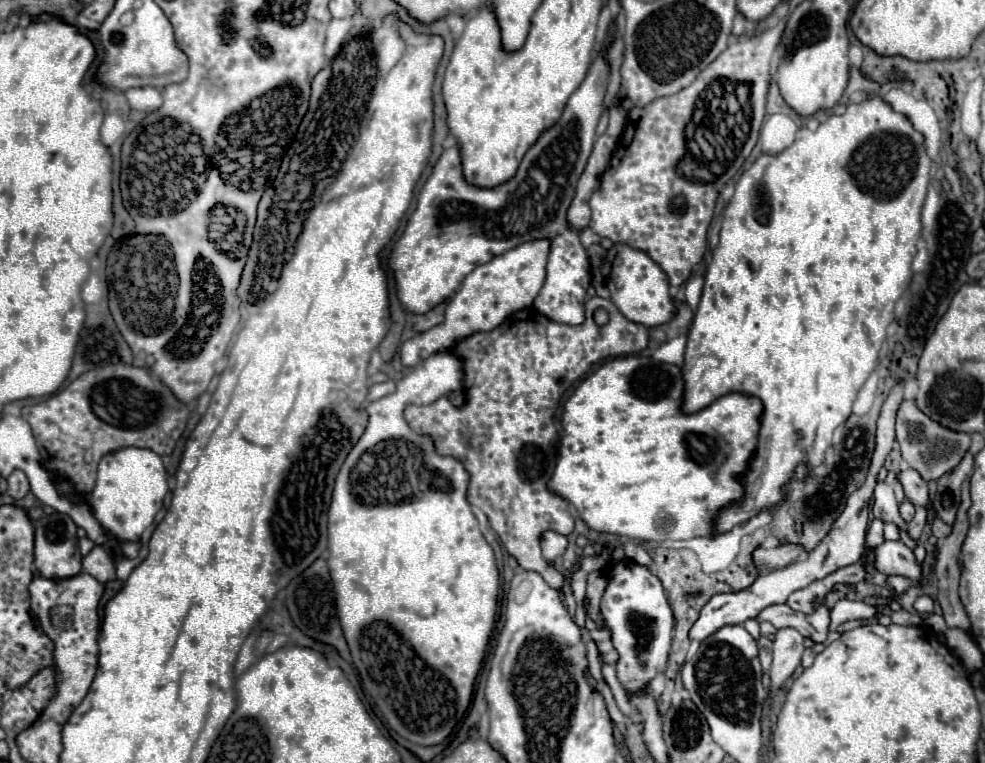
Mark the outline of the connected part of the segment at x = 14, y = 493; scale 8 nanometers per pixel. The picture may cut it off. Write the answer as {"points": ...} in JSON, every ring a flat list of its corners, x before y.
{"points":[[15,470,9,478,7,478,7,494,15,500,23,498,29,492,29,482,27,476,21,470]]}

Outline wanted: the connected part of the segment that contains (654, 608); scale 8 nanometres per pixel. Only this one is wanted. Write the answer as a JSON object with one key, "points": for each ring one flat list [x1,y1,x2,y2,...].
{"points":[[627,558,613,562,607,570,607,588,601,596,601,616,613,634,613,648,619,658,615,664,617,680,627,694,643,692,651,680,667,668,675,618,661,580,647,568]]}

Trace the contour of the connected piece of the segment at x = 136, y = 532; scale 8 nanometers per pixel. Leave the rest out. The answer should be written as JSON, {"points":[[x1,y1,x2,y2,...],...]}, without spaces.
{"points":[[123,448,99,462,95,492,87,496,87,504,113,538,119,542,139,542,141,534,155,522,167,490,167,470,155,452,147,448]]}

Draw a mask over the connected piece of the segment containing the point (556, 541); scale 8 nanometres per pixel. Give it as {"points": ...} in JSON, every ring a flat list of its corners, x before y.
{"points":[[547,530,541,538,541,548,543,548,543,558,549,560,549,562,555,562,557,558,561,558,567,550,567,538,557,534,557,532,551,532]]}

